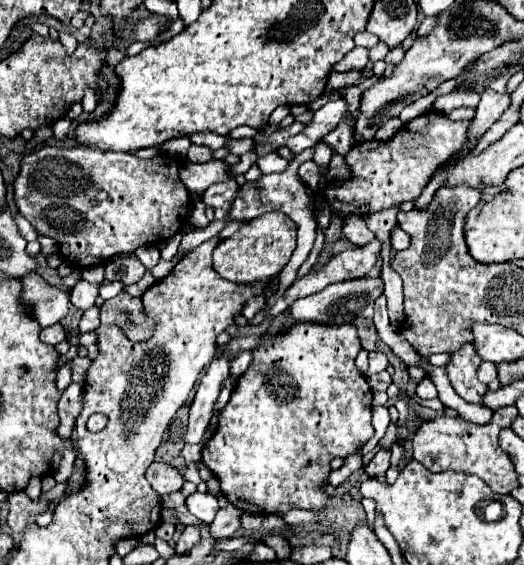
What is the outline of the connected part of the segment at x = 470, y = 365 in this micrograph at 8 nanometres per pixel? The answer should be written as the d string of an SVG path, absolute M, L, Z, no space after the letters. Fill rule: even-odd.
M470 343L462 345L458 351L450 353L450 361L444 367L452 389L468 403L480 403L486 393L486 385L478 383L476 371L482 359L478 359L474 347Z

